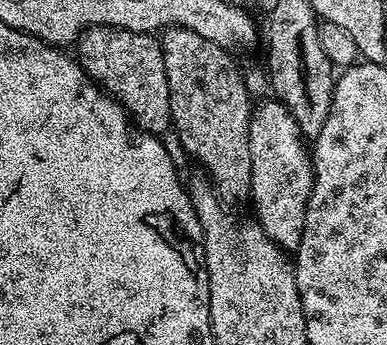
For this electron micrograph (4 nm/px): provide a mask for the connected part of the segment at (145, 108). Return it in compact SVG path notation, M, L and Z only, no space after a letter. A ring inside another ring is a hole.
M92 25L80 35L74 46L75 56L78 58L84 72L108 94L109 97L120 102L120 106L134 122L137 130L153 135L164 135L169 132L172 124L170 115L170 87L166 83L166 63L164 52L160 50L160 42L153 34L135 33L109 25Z

